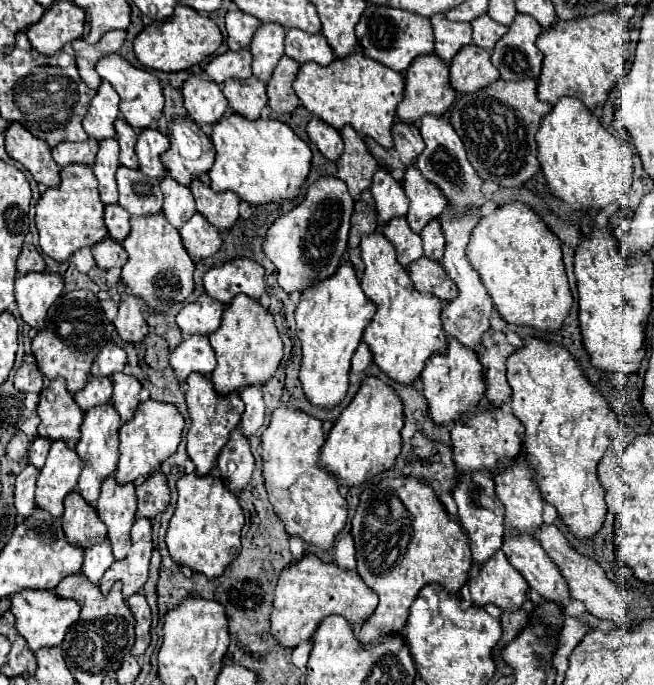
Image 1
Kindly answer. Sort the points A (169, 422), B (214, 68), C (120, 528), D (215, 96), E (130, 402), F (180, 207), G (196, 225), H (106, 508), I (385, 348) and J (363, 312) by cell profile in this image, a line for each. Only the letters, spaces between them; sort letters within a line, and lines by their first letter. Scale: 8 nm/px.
A
B
C H
D
E
F
G
I
J

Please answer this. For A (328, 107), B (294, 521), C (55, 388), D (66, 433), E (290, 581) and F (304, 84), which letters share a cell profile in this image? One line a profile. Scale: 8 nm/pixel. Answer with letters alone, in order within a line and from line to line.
A F
B
C D
E

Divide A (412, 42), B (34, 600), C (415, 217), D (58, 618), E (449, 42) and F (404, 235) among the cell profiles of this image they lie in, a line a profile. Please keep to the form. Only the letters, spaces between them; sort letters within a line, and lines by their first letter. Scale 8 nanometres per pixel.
A
B D
C
E
F

